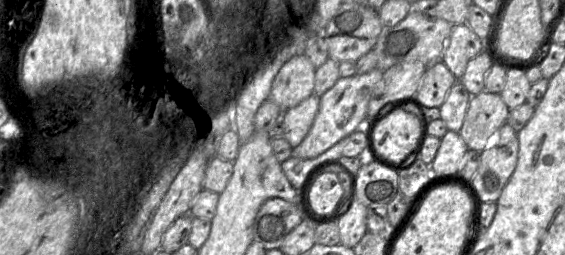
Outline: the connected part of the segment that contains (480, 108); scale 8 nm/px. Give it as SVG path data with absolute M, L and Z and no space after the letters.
M486 90L472 96L459 131L469 150L481 152L507 122L510 109L500 94Z

